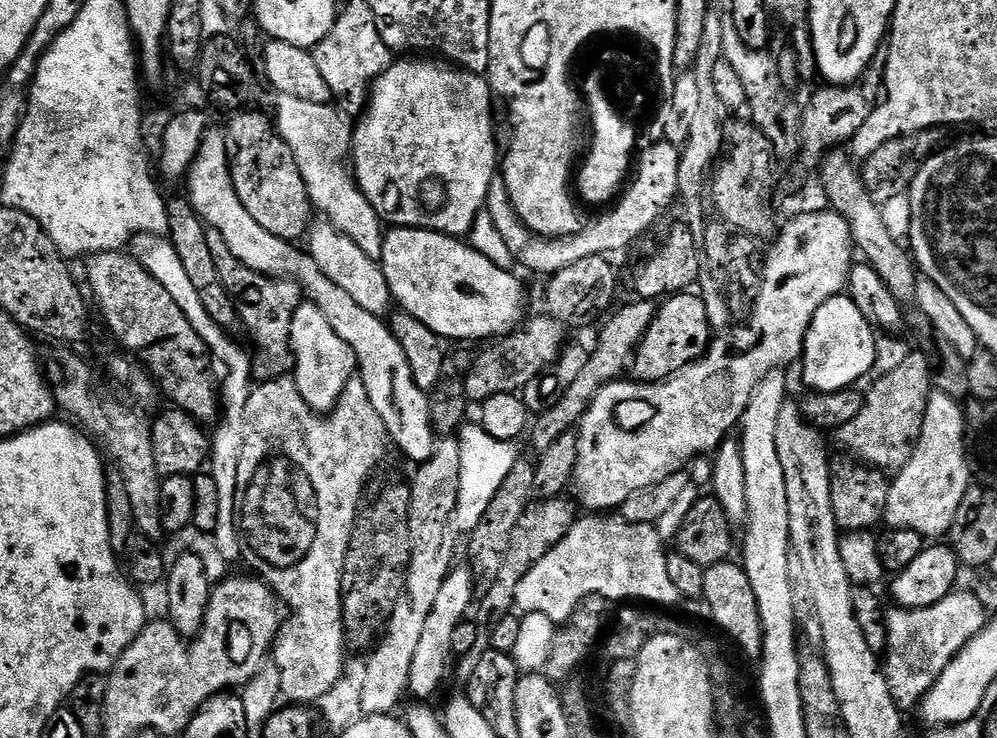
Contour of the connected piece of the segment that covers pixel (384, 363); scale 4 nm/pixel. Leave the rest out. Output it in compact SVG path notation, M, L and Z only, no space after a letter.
M212 130L205 135L194 162L188 167L186 183L188 203L211 231L222 234L222 242L230 246L230 254L234 254L238 262L242 262L250 270L261 272L263 276L295 280L303 295L316 304L322 314L326 314L326 322L330 322L334 334L338 334L338 338L342 338L342 342L346 342L346 346L354 350L358 375L366 386L366 394L370 394L374 409L386 424L391 443L396 448L400 447L401 454L406 459L413 460L413 465L425 464L436 449L438 436L432 427L429 397L418 390L410 374L406 350L402 350L391 327L381 317L362 310L349 294L319 269L317 262L307 251L299 252L295 243L274 237L254 222L234 190L230 149L223 131Z

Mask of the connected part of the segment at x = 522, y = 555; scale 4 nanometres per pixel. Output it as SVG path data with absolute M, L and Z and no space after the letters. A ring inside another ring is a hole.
M557 498L554 500L536 500L528 505L528 509L522 514L522 518L518 518L518 526L514 526L510 546L502 558L502 570L498 570L498 574L491 577L489 584L492 585L489 586L488 593L484 596L486 603L515 605L518 582L522 582L522 578L526 578L530 569L551 548L558 546L558 542L562 542L562 538L566 538L566 534L576 523L578 508L573 501L572 504L568 498Z

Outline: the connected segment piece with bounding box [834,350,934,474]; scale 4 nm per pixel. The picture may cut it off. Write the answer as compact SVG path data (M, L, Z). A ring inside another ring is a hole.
M912 350L903 363L873 384L872 389L867 389L858 418L835 429L834 436L848 451L845 453L849 457L885 474L895 474L906 466L906 462L910 462L916 444L920 441L926 406L934 391L932 371L924 355Z

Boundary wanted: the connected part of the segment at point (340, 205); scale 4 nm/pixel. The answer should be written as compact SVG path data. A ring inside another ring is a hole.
M280 92L276 100L276 116L274 123L276 133L284 139L286 146L290 146L290 154L294 154L294 162L298 162L298 170L304 179L304 187L308 189L313 209L329 220L346 238L350 238L355 246L362 250L372 260L379 261L386 235L385 225L379 214L370 206L366 194L356 184L356 177L350 167L350 153L352 150L353 125L349 117L345 116L339 107L332 108L331 103L315 104L306 102L302 98L294 98L290 94Z

